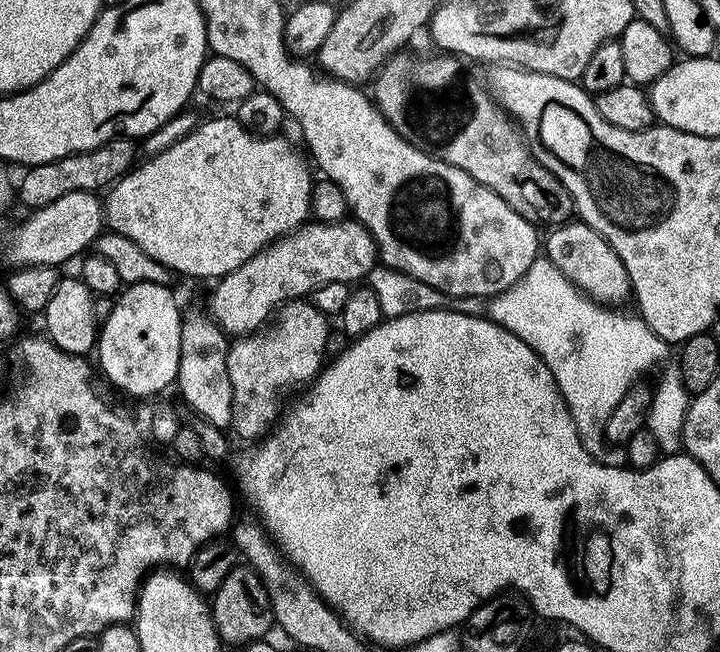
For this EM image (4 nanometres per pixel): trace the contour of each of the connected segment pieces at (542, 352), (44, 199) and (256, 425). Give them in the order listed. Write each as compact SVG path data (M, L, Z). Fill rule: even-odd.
M537 258L530 266L530 270L522 274L518 283L504 292L499 292L488 301L487 315L496 324L522 338L522 342L526 342L544 360L544 364L552 372L552 377L556 379L556 385L560 387L564 403L572 414L580 444L593 456L601 455L600 452L606 448L605 424L618 406L618 402L622 402L624 395L632 389L634 381L643 377L640 375L647 370L648 364L658 363L670 351L669 345L660 340L658 334L654 334L648 323L641 320L639 315L627 316L620 311L624 310L613 310L603 304L597 304L592 297L585 296L547 258ZM588 372L592 376L609 376L612 380L584 380Z
M117 138L89 152L75 152L66 158L58 158L54 162L33 164L25 171L28 173L21 180L19 177L18 200L21 200L28 210L35 210L62 198L62 194L99 193L115 184L127 172L133 171L134 165L137 163L136 148L138 152L138 144L135 139Z
M311 299L290 300L279 311L280 318L276 325L265 327L255 334L233 339L228 346L227 369L230 383L233 386L233 418L231 427L244 440L259 441L273 431L278 417L281 415L280 395L284 388L292 388L295 384L307 385L315 381L325 367L324 351L328 348L329 317L317 310Z

